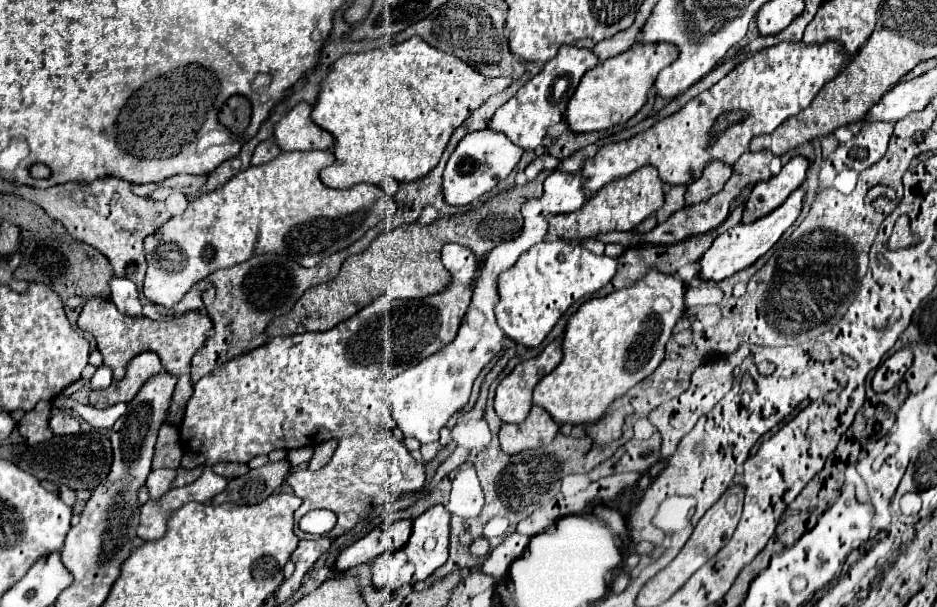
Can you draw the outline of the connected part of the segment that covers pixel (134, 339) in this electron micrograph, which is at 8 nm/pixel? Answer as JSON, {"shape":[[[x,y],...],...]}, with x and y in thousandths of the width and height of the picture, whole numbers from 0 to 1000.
{"shape":[[[96,491],[83,524],[83,537],[85,544],[96,547],[102,563],[105,563],[105,577],[111,586],[111,600],[120,606],[122,613],[122,626],[130,626],[134,616],[134,603],[137,596],[156,577],[162,577],[171,586],[173,603],[181,613],[190,619],[190,633],[186,643],[186,656],[181,666],[181,702],[190,705],[194,699],[196,689],[196,672],[199,662],[205,656],[205,626],[203,626],[203,593],[209,583],[209,577],[218,567],[220,560],[220,547],[226,540],[226,530],[220,517],[213,514],[199,514],[194,521],[188,521],[186,530],[184,527],[160,527],[156,521],[137,521],[130,517],[120,494],[111,494],[111,491]]]}

